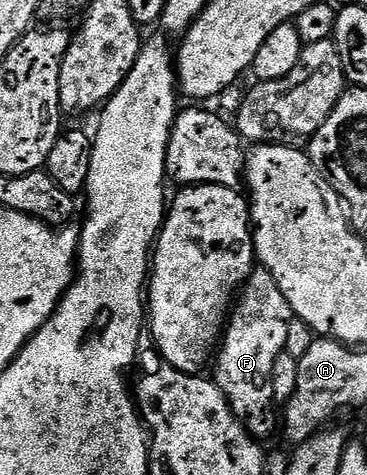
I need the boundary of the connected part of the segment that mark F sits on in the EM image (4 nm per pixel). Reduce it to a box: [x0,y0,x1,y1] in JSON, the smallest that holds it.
[215,267,294,442]

